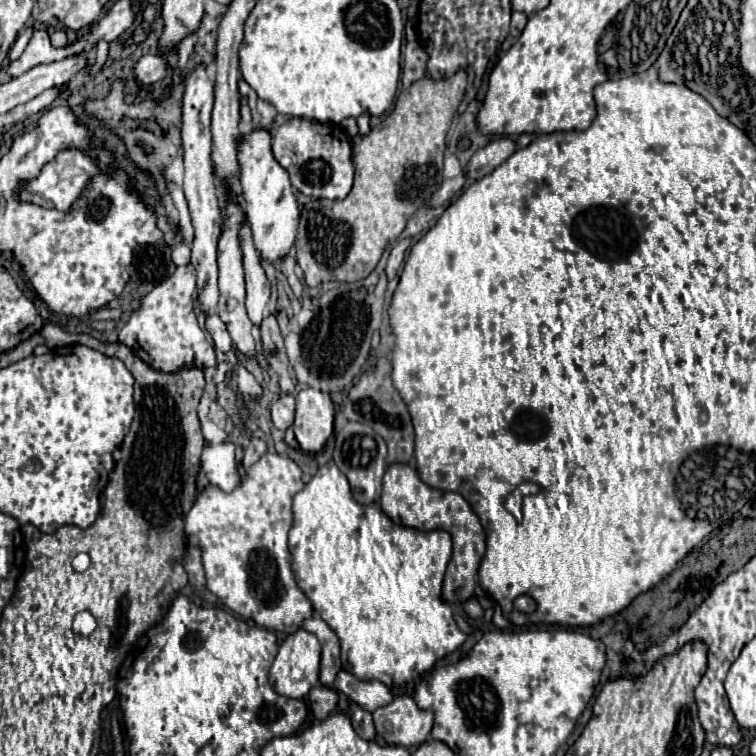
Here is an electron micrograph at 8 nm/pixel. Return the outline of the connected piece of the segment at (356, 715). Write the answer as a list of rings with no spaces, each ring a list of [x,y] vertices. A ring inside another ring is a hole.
[[[349,701],[349,711],[351,711],[351,721],[355,731],[363,737],[363,739],[375,739],[375,727],[373,727],[373,719],[371,713],[363,711],[357,703]]]

